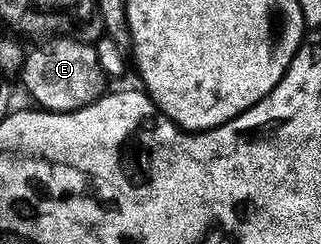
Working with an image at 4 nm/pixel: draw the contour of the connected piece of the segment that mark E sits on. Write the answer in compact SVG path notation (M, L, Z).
M64 35L50 36L50 41L30 48L21 64L19 80L40 108L50 113L74 113L102 96L107 84L97 59L97 50L88 41L76 41Z

